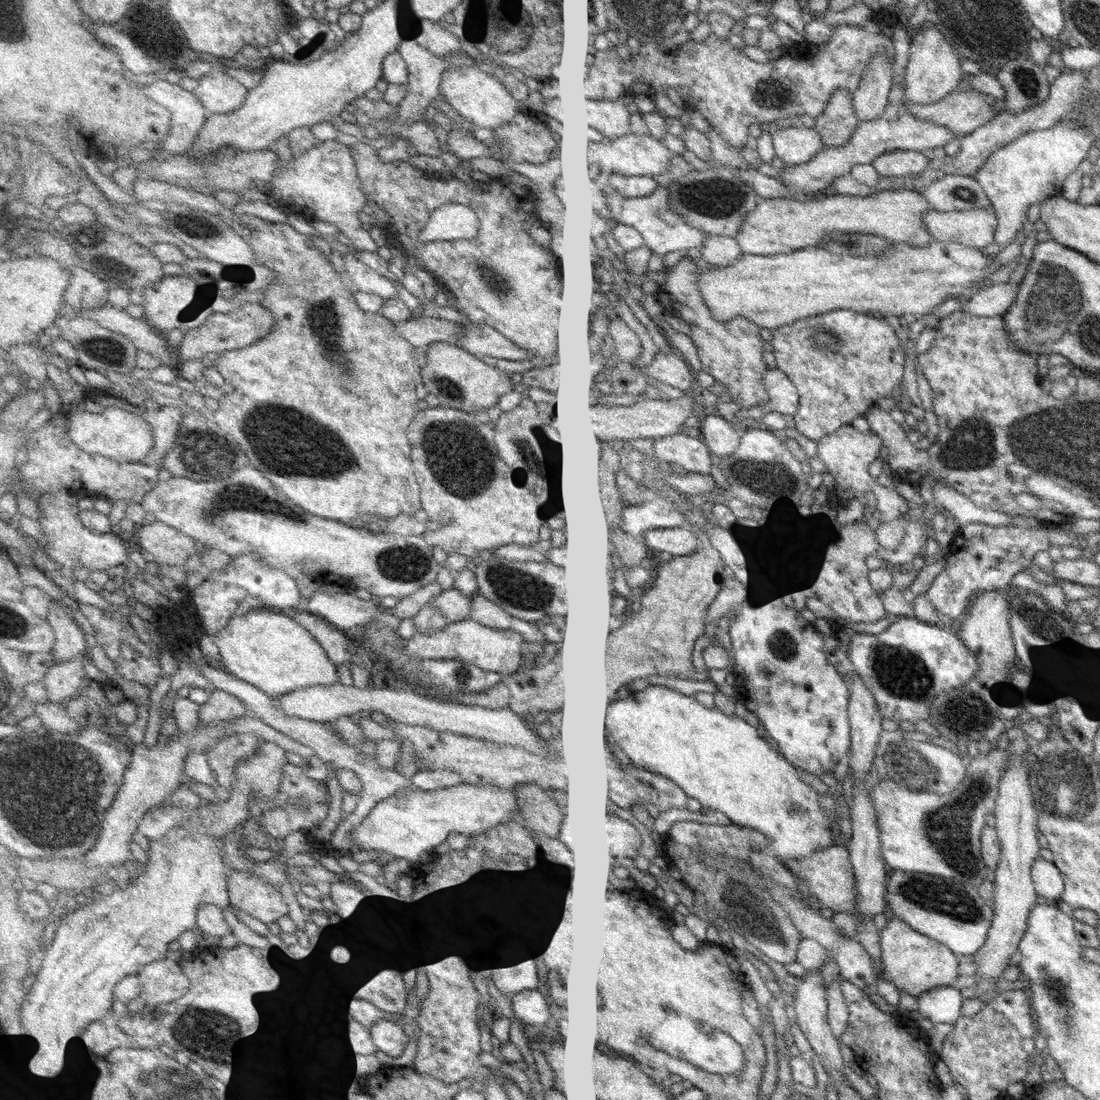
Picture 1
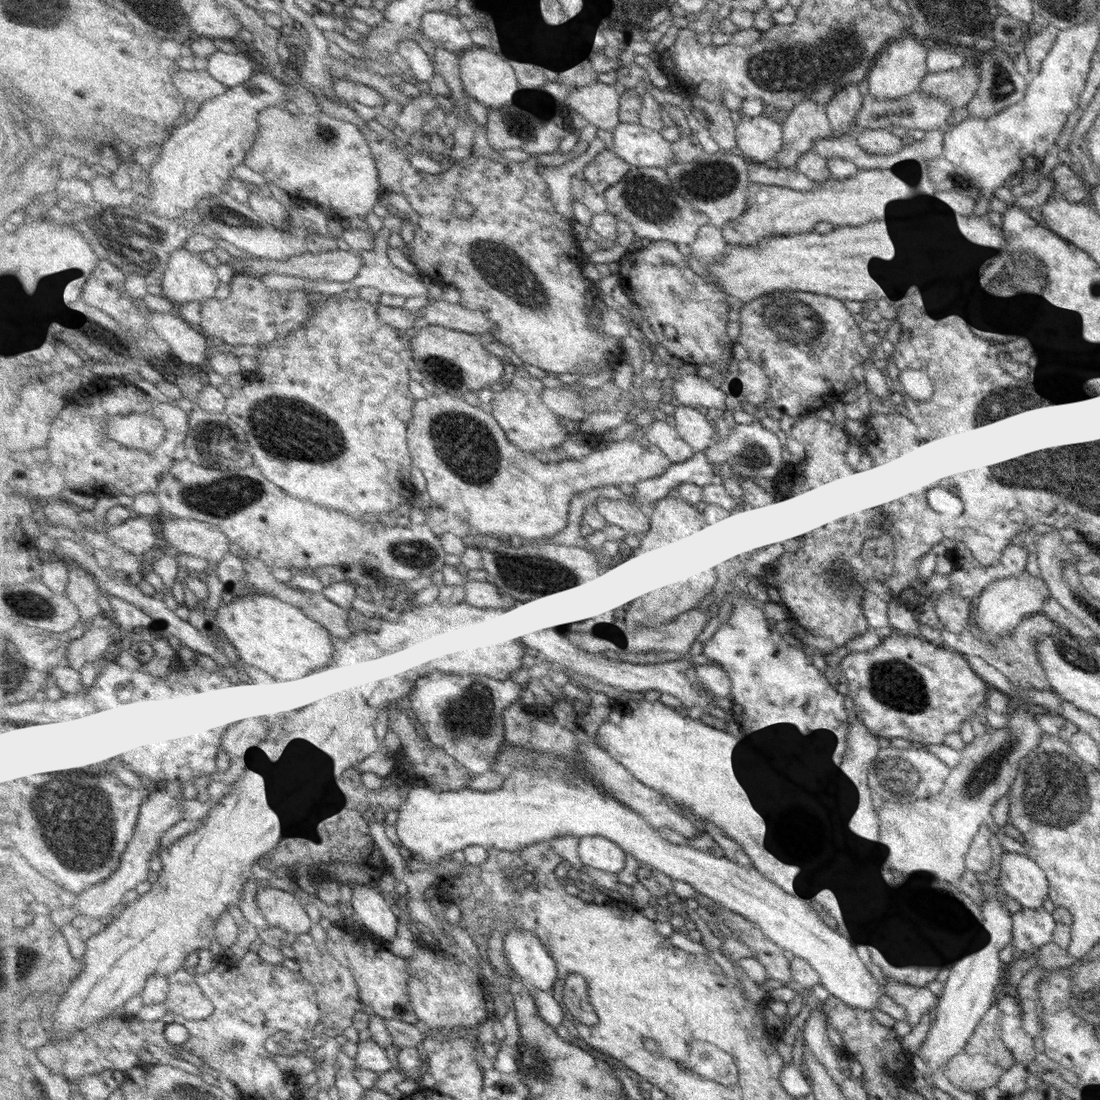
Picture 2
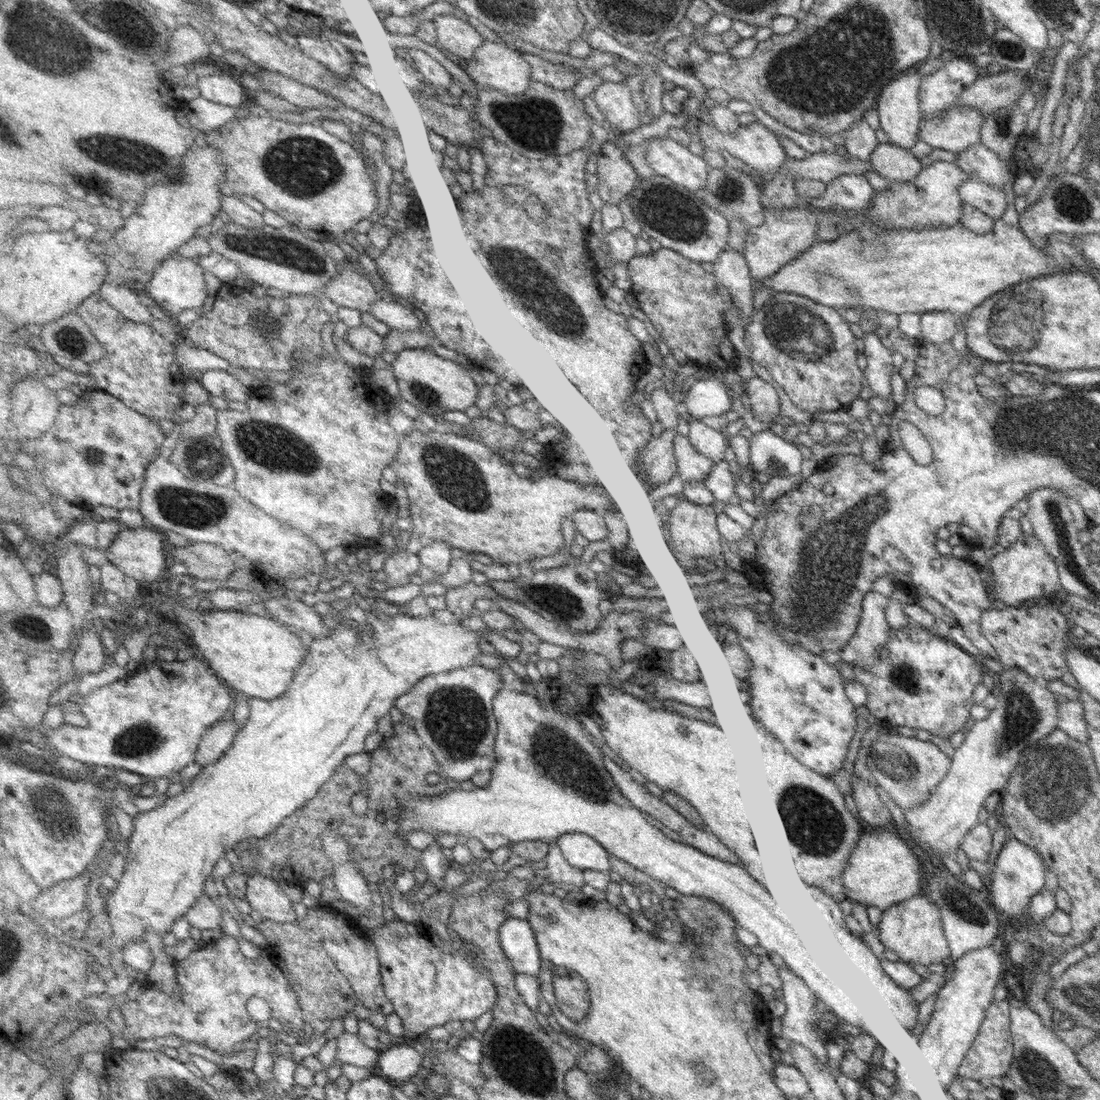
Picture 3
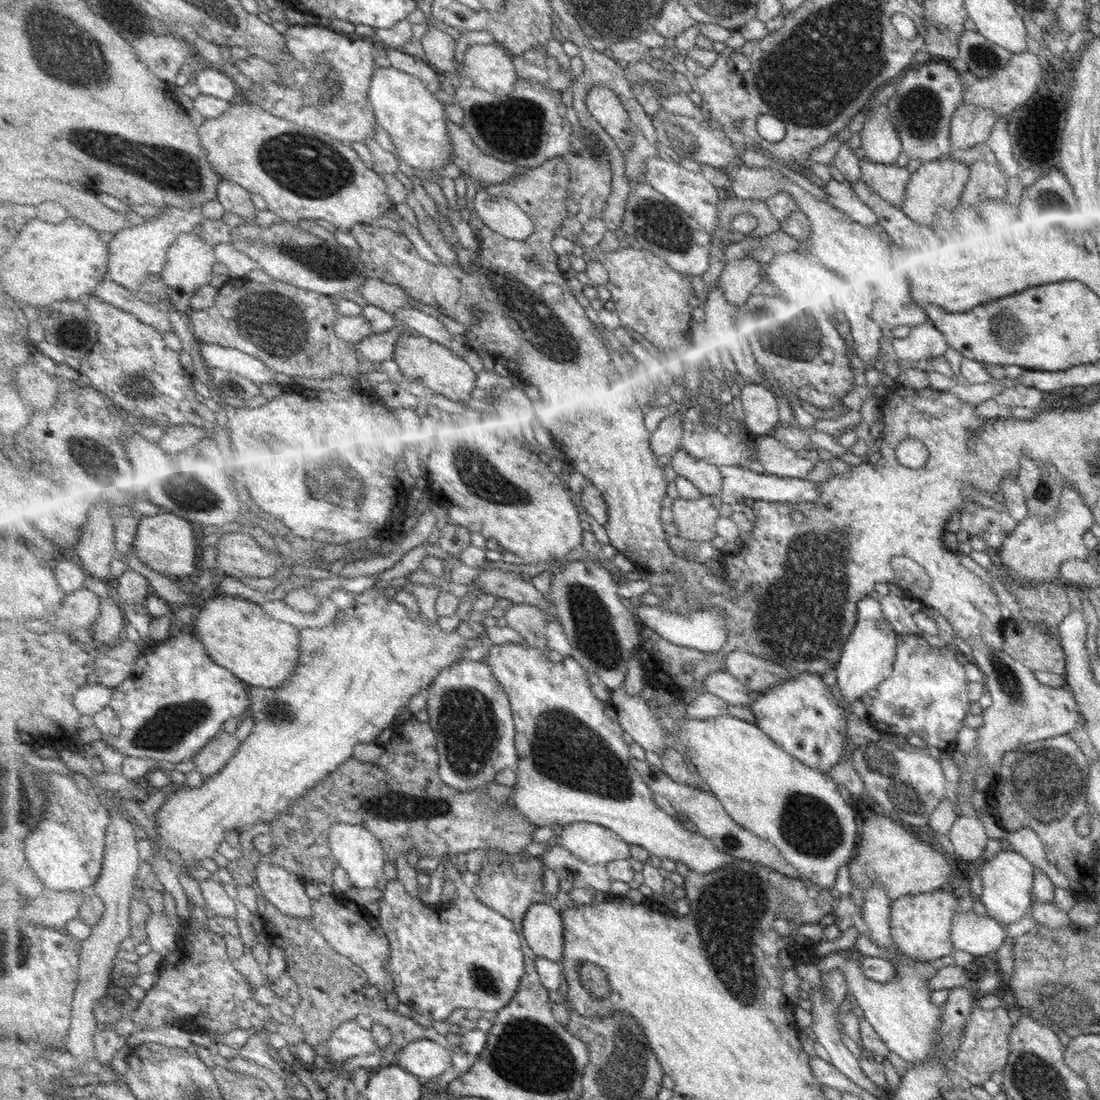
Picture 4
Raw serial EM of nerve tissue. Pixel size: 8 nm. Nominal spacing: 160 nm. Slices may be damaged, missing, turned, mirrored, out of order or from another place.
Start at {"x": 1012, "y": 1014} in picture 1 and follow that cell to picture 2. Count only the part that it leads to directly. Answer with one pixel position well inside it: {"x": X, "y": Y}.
{"x": 1019, "y": 1044}

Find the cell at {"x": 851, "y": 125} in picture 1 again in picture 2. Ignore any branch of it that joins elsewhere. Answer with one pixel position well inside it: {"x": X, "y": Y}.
{"x": 809, "y": 122}

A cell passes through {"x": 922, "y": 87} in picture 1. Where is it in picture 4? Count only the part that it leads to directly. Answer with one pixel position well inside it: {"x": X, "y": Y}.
{"x": 880, "y": 142}

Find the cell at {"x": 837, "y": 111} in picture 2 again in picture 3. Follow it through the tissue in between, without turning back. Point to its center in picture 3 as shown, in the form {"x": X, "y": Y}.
{"x": 861, "y": 141}

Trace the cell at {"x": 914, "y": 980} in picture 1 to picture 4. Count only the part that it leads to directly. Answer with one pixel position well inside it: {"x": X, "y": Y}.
{"x": 921, "y": 924}

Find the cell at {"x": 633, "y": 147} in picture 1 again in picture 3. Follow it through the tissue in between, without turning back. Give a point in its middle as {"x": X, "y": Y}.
{"x": 666, "y": 158}

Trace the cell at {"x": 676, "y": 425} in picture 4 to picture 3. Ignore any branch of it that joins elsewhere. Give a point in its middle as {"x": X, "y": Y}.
{"x": 461, "y": 493}

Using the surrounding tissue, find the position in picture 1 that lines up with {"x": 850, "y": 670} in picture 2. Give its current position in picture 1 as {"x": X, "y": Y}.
{"x": 855, "y": 657}

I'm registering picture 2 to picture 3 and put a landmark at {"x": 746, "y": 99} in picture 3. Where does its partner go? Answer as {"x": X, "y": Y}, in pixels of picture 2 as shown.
{"x": 732, "y": 88}

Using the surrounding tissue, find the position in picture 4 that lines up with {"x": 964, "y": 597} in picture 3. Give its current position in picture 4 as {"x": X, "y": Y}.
{"x": 963, "y": 599}

